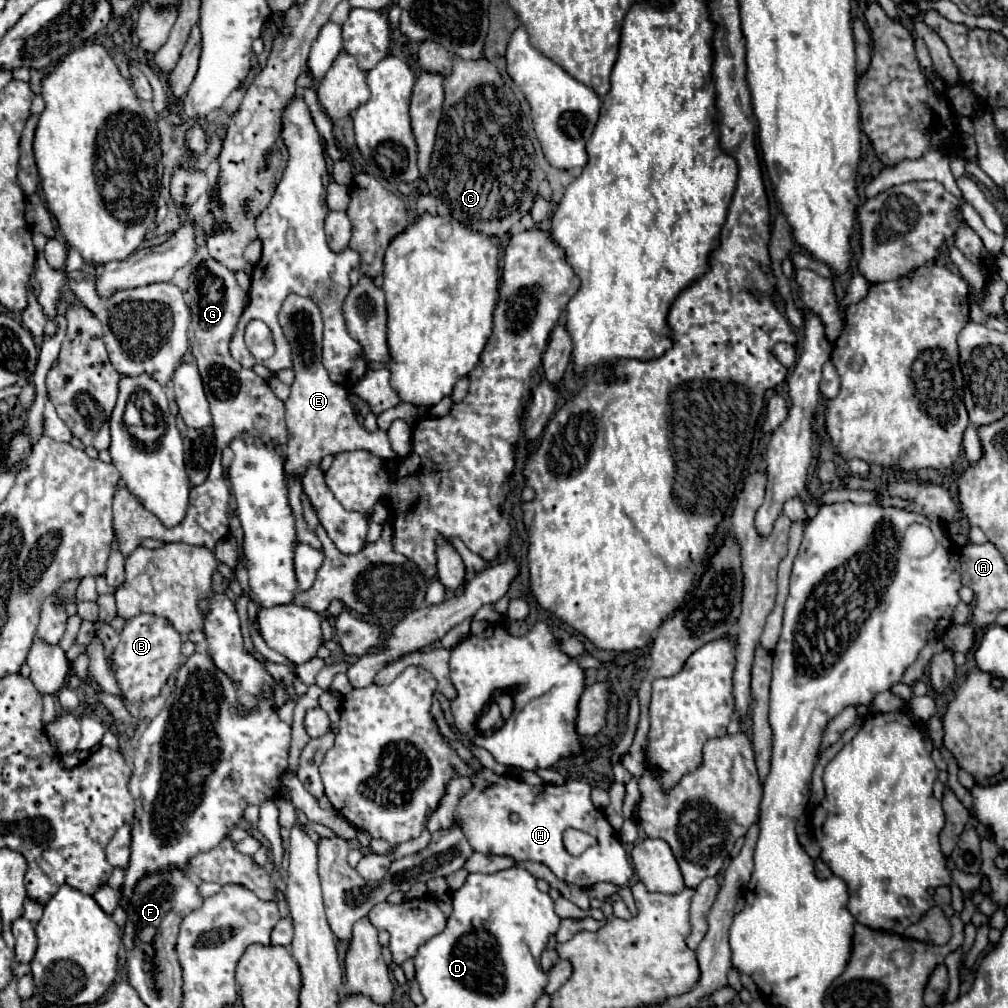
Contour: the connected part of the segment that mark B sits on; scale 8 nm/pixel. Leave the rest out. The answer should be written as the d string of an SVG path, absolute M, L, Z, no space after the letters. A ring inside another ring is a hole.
M140 614L130 618L120 634L120 644L110 656L110 660L118 666L116 678L122 686L124 696L136 702L154 698L166 684L170 672L182 664L180 648L182 648L180 634L166 618L154 614Z

